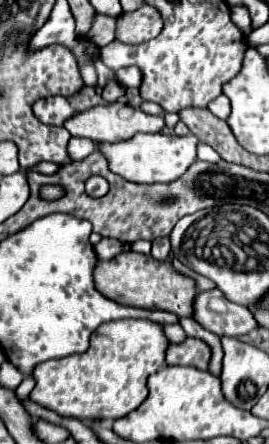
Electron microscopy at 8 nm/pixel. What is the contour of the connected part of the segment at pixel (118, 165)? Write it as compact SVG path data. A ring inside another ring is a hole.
M138 133L120 143L98 143L98 151L106 157L110 169L124 177L126 181L134 183L170 183L184 175L184 171L194 163L198 139L194 135L178 137L178 135L164 135L164 133Z

